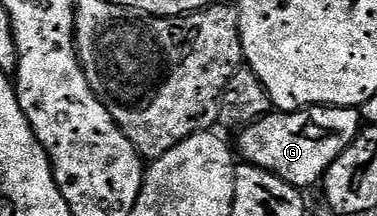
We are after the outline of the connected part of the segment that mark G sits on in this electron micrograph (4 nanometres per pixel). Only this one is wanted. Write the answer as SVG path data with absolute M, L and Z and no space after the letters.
M320 105L309 109L297 109L294 113L281 111L271 112L268 117L261 117L255 125L248 125L237 134L236 149L244 156L245 164L260 165L264 171L275 173L288 184L303 191L309 190L309 185L317 186L326 173L326 166L333 163L334 158L342 154L352 141L358 138L360 132L360 113L357 108L340 105Z

